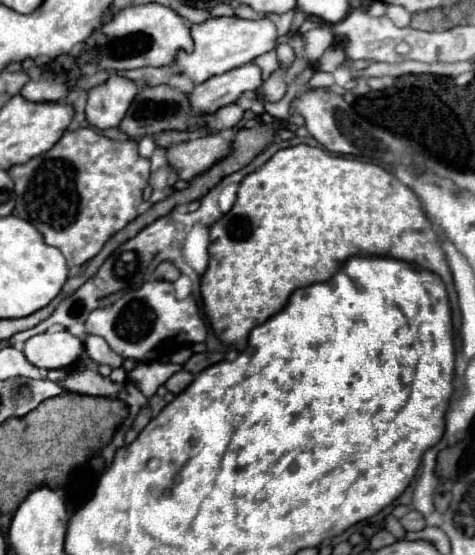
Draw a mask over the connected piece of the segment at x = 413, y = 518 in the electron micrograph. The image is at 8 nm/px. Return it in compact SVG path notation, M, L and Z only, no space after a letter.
M408 511L408 513L400 519L400 523L402 523L402 527L404 527L406 531L420 531L420 529L426 527L426 521L424 521L424 517L422 517L418 511Z

